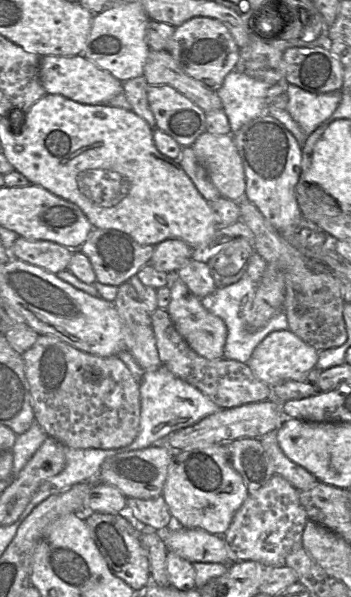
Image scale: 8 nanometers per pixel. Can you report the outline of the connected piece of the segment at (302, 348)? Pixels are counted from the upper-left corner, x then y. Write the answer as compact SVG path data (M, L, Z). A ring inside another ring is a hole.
M290 330L270 333L254 350L248 363L254 375L265 384L274 385L288 380L299 380L316 368L318 351L303 342Z

